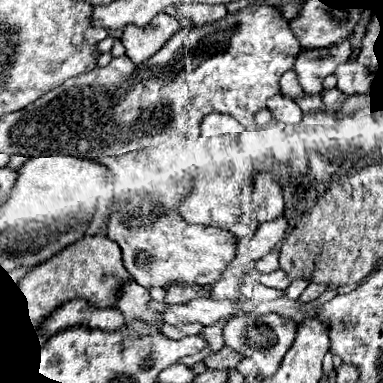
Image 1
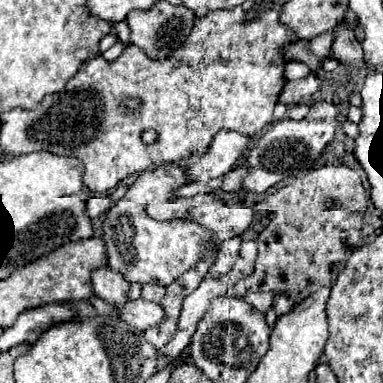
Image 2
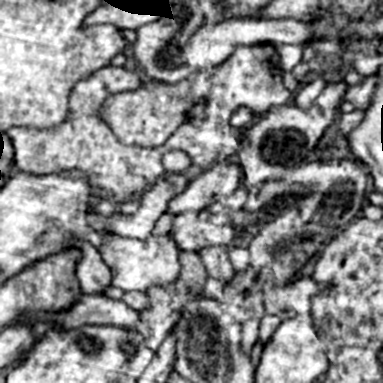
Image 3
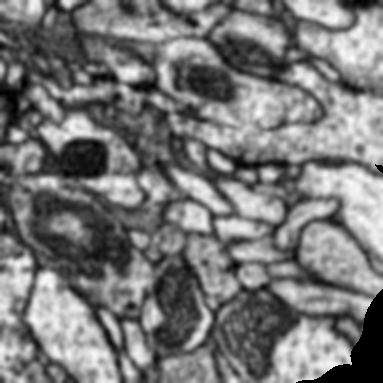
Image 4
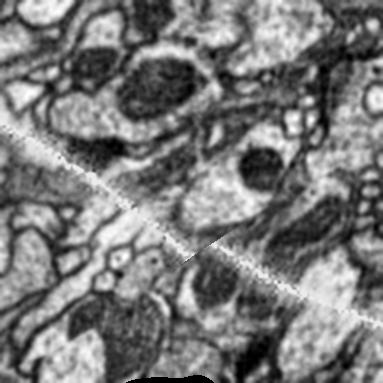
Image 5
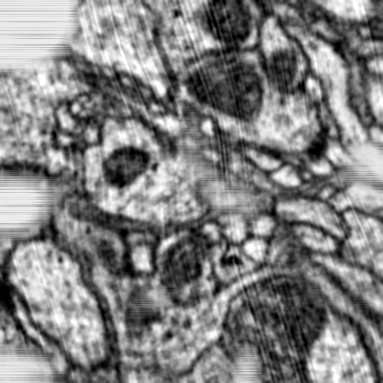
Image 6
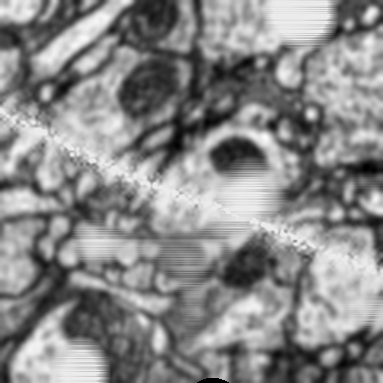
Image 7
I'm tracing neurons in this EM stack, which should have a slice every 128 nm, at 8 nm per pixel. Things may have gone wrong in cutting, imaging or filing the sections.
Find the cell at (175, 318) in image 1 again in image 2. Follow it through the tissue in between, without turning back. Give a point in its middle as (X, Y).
(142, 314)

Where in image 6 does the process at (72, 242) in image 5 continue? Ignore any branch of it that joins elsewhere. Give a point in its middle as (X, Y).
(307, 210)

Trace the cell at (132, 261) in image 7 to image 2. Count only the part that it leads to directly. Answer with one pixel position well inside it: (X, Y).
(228, 216)

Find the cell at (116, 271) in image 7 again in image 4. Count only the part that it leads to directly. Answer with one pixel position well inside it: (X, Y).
(228, 230)

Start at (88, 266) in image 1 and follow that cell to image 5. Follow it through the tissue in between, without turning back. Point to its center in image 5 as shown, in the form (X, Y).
(32, 272)

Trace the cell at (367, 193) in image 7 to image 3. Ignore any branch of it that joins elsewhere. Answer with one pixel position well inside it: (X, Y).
(371, 144)

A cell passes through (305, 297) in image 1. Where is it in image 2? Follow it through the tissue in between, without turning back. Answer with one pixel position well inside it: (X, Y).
(281, 304)

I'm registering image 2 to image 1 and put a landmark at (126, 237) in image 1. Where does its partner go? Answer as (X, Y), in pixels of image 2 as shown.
(120, 242)

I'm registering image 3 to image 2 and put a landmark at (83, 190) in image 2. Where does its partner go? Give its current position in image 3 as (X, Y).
(103, 202)

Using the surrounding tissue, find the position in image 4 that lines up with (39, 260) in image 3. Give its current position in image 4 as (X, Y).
(332, 242)

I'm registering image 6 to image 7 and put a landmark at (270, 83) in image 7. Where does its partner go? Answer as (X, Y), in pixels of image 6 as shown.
(111, 95)

